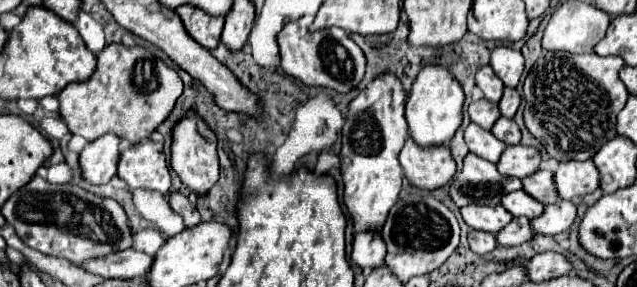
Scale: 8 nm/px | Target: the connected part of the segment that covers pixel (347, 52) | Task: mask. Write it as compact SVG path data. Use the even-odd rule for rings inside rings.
M303 16L295 22L283 26L277 34L279 50L281 50L281 68L285 74L301 80L305 86L321 86L331 88L339 94L347 94L359 86L365 74L365 56L363 50L347 36L343 28L325 28L317 32L309 32L311 16Z

